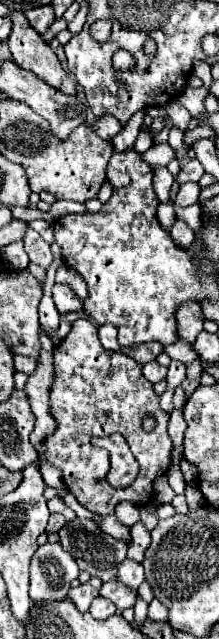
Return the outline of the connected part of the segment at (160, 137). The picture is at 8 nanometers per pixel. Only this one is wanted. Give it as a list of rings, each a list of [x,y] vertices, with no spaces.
[[[169,118],[162,131],[152,131],[152,129],[150,129],[150,127],[146,127],[146,125],[142,125],[142,127],[140,127],[140,131],[142,131],[142,133],[148,133],[154,145],[160,145],[160,143],[166,143],[166,141],[168,141],[169,131],[172,126],[173,123]]]

